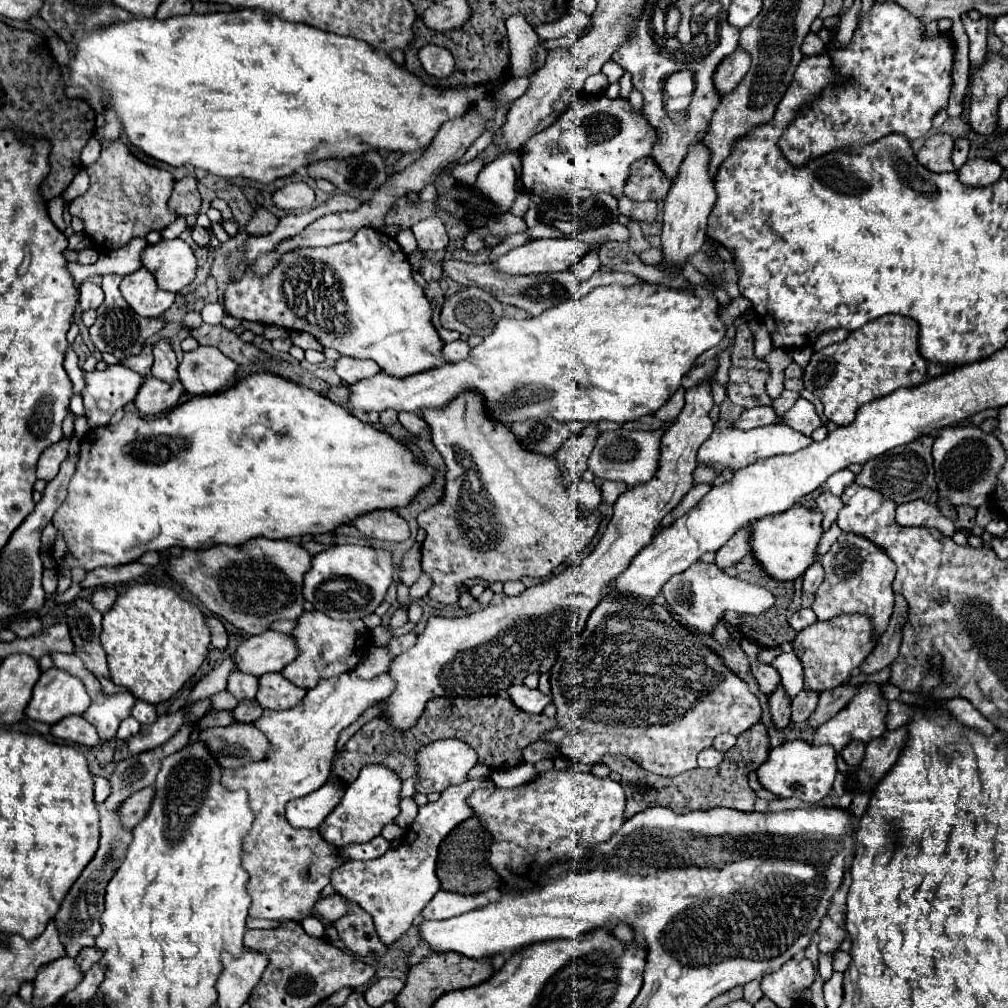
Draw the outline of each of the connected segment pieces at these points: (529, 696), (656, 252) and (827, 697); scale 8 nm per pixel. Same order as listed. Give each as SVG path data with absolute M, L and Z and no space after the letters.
M512 684L508 688L508 694L510 694L510 700L514 702L514 706L528 714L540 714L544 710L544 706L550 702L550 696L542 694L540 690L532 690L524 684Z
M651 247L645 250L639 257L645 264L658 266L663 263L662 252L658 247Z
M842 684L838 688L834 688L832 692L822 692L816 710L812 712L812 716L808 718L808 726L812 730L816 730L818 726L822 726L824 722L828 722L832 716L836 716L844 704L848 704L848 700L856 694L858 686L852 684Z

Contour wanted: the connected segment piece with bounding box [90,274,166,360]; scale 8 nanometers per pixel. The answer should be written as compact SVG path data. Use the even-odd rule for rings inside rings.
M110 274L110 276L102 276L102 290L104 290L104 302L102 306L98 308L98 318L96 322L90 326L90 340L92 344L100 350L100 352L108 352L112 356L116 356L116 360L126 360L130 356L136 356L146 338L154 336L158 330L164 328L166 324L166 318L160 316L160 318L142 318L138 316L128 304L126 300L120 296L120 276L118 274Z

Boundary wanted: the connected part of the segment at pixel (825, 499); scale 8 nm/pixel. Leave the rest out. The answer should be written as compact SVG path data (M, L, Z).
M826 490L824 494L818 496L816 504L818 504L818 510L824 514L822 528L828 530L828 528L836 522L836 516L838 516L838 512L840 512L840 508L842 508L842 500L840 500L838 496L834 496L834 494L830 494L830 492Z

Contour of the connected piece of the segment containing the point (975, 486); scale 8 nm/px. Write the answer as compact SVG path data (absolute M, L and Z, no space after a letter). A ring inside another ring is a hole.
M976 426L968 428L944 428L936 434L934 446L934 468L938 494L946 496L954 506L968 504L978 508L990 496L996 486L996 476L1004 466L1004 448L994 434L986 434Z

